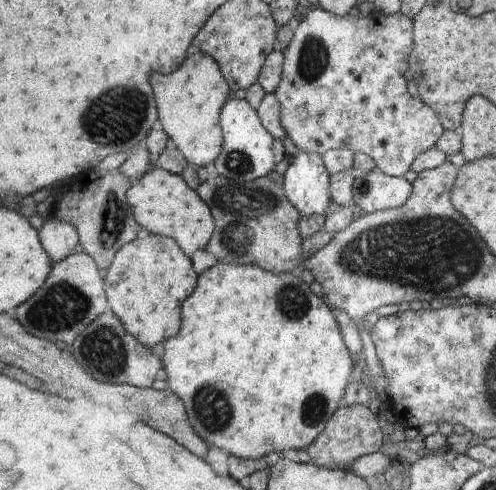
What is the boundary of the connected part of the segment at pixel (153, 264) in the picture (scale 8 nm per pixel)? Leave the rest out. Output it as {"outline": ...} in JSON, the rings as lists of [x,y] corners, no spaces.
{"outline":[[[152,233],[125,244],[105,280],[113,312],[123,320],[127,332],[149,348],[179,334],[181,304],[197,288],[197,272],[179,243],[169,236]]]}

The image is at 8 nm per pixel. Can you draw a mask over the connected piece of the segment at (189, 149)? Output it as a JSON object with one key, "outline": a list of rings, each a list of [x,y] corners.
{"outline":[[[191,51],[183,66],[170,75],[153,72],[151,86],[154,88],[160,122],[174,146],[196,168],[203,168],[217,159],[222,152],[222,136],[219,128],[221,106],[227,100],[227,84],[219,64],[207,54]]]}

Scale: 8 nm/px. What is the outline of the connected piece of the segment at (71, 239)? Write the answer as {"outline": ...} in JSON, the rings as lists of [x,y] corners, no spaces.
{"outline":[[[53,217],[46,220],[38,233],[45,252],[51,256],[54,263],[69,258],[80,243],[80,236],[75,226]]]}

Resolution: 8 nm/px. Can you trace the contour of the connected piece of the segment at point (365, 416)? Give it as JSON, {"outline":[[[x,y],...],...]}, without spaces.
{"outline":[[[357,404],[349,408],[349,406],[341,405],[327,420],[323,432],[307,448],[304,448],[304,451],[315,466],[348,469],[349,464],[352,464],[355,458],[377,452],[382,444],[381,436],[374,415],[374,406]]]}

